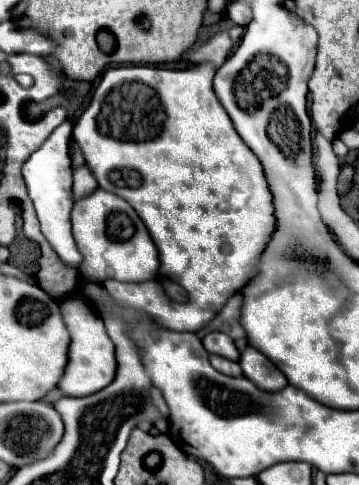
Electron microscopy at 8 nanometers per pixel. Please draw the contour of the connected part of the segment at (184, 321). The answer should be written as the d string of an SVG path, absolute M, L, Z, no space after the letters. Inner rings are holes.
M199 63L191 69L183 71L161 71L159 67L133 65L133 67L115 67L109 69L99 87L93 93L91 105L79 117L73 127L73 139L83 151L85 163L95 175L101 189L111 191L123 197L137 215L143 219L151 239L159 249L159 279L171 279L187 289L187 303L173 303L171 307L163 307L163 315L151 315L151 319L171 331L199 331L203 329L227 303L231 295L235 295L245 283L253 277L259 257L269 241L271 229L275 227L271 193L267 189L267 181L261 169L261 163L251 149L243 143L243 139L233 129L233 123L225 109L221 107L217 95L213 93L211 81L215 75L215 67L211 63ZM121 83L145 83L157 91L159 103L165 111L163 129L157 137L145 141L125 141L115 139L109 133L101 133L101 107L113 107L113 95L121 93ZM115 169L133 169L141 175L139 187L115 187L109 181L109 173Z

